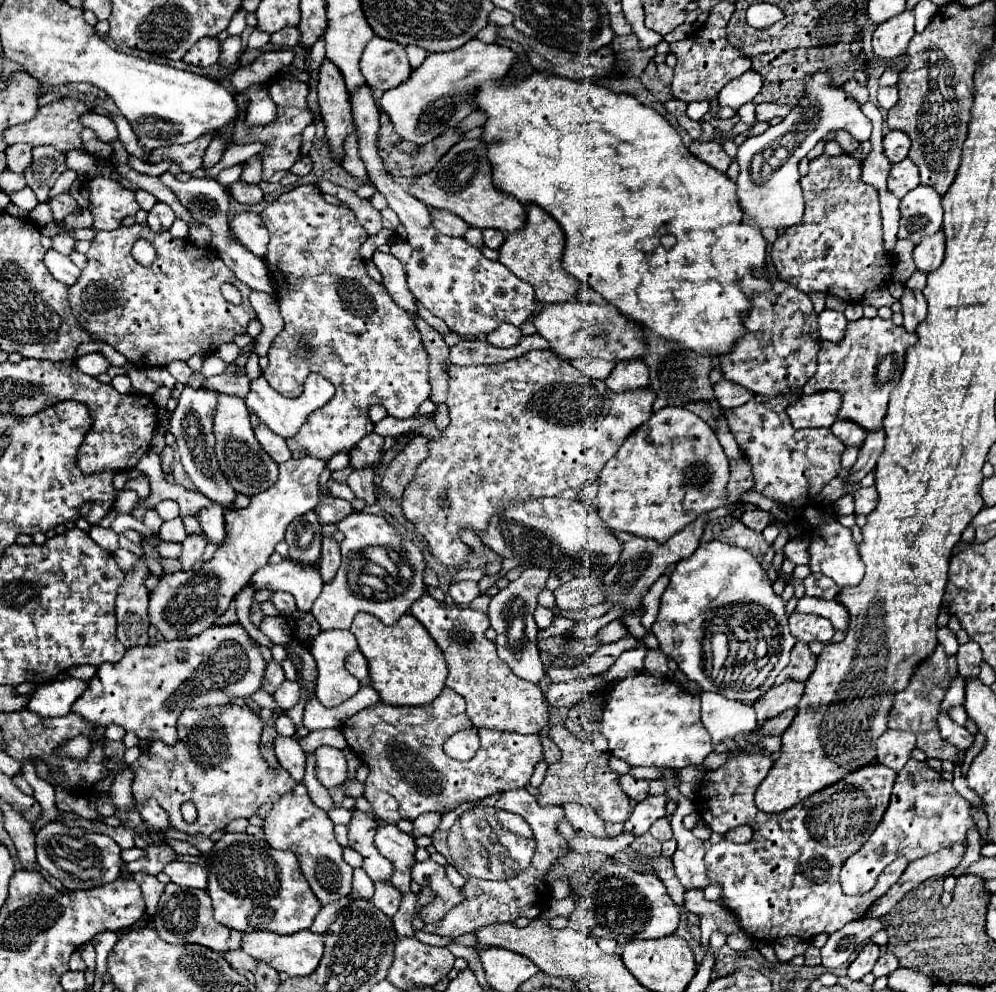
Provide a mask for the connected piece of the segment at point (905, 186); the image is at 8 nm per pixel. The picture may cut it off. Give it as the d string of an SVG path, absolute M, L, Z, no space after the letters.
M909 157L903 159L901 163L891 165L891 173L889 173L889 179L887 179L887 189L897 199L903 199L917 185L919 185L919 171Z

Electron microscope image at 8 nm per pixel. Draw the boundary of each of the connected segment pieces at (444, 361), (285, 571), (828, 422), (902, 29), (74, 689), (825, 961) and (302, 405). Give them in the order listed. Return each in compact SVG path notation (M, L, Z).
M419 315L411 317L417 331L421 333L423 339L423 347L429 355L429 383L431 383L431 395L429 399L433 403L443 403L445 395L447 395L447 369L449 369L449 345L445 343L443 335L439 331L435 331L429 323L425 323Z
M285 557L277 565L265 565L255 575L251 585L257 589L287 591L295 597L299 611L309 611L317 595L321 593L323 581L317 565L303 565Z
M817 391L803 395L795 405L787 409L787 415L797 429L805 427L831 427L837 421L837 409L841 405L841 393Z
M909 9L879 23L871 39L875 55L881 59L889 59L889 57L897 57L905 53L905 45L909 43L913 33L915 33L913 11Z
M63 679L55 683L47 683L39 687L31 699L27 701L25 709L37 713L39 717L63 717L71 711L73 701L87 689L87 683L77 679Z
M861 917L857 921L847 923L833 935L829 935L825 947L821 947L821 965L827 969L841 967L867 939L871 939L877 931L883 931L885 921Z
M309 375L305 381L305 391L299 397L283 397L281 393L277 393L275 389L271 389L271 385L265 381L265 377L257 377L249 383L249 395L245 397L245 403L249 407L249 411L257 413L261 423L265 423L273 433L281 435L281 437L293 437L293 433L297 433L297 429L305 423L305 419L309 417L309 413L313 413L315 409L319 409L321 405L325 405L331 397L333 397L335 389L329 381L317 377L317 375Z

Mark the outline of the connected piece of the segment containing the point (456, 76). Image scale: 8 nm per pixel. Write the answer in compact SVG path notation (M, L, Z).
M471 39L457 51L429 53L427 59L411 73L411 77L395 89L389 89L381 97L381 109L389 113L395 131L401 139L415 145L429 143L445 129L459 125L475 109L475 93L485 81L503 81L511 65L515 63L515 53L509 47L497 43L483 43Z

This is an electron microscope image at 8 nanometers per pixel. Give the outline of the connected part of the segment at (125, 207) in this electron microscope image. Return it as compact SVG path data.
M101 175L89 183L89 211L93 213L93 229L111 231L117 229L127 215L139 211L139 203L131 189L125 189L119 181Z

